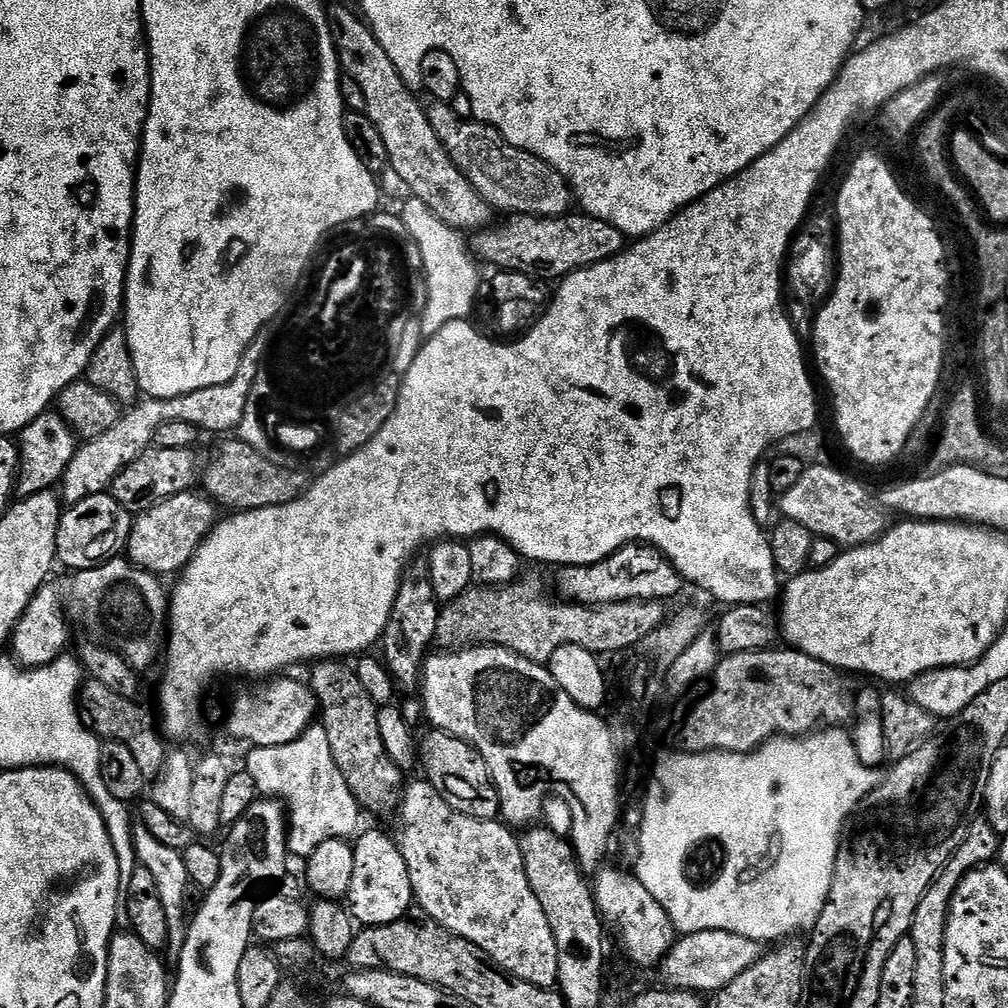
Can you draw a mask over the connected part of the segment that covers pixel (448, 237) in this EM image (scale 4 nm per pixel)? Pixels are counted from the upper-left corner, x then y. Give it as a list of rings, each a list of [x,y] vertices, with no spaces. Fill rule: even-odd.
[[[409,197],[402,205],[400,215],[422,254],[423,275],[428,290],[428,298],[422,314],[423,337],[440,332],[444,325],[452,321],[467,319],[474,308],[478,292],[482,290],[480,274],[475,259],[464,242],[465,237],[455,228],[442,222],[422,199]]]

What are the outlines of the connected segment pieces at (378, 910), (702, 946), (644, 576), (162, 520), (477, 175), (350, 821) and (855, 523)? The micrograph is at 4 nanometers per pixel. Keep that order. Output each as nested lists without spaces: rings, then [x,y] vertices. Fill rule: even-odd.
[[[384,832],[359,833],[354,844],[354,878],[350,878],[347,907],[357,925],[389,924],[405,919],[414,897],[406,862],[398,850],[395,839]],[[360,840],[360,841],[359,841]]]
[[[689,932],[681,935],[673,944],[671,950],[662,961],[664,976],[669,980],[671,987],[685,992],[697,994],[715,994],[720,992],[742,970],[754,966],[762,955],[762,944],[759,940],[742,938],[742,934],[730,934],[729,932]]]
[[[634,543],[625,544],[612,556],[599,560],[596,564],[574,564],[559,569],[556,576],[556,584],[561,588],[563,599],[573,604],[617,604],[618,602],[630,602],[631,600],[658,600],[669,602],[686,588],[686,581],[680,571],[662,555],[657,548],[650,544]]]
[[[189,490],[174,498],[166,498],[166,502],[139,513],[132,521],[126,559],[136,567],[153,572],[161,578],[168,578],[171,572],[183,573],[218,524],[217,505],[207,495],[195,496],[194,493],[195,491]]]
[[[432,102],[427,105],[428,121],[434,126],[434,134],[438,134],[438,142],[446,146],[450,158],[462,170],[464,177],[474,186],[486,203],[492,205],[493,209],[500,208],[504,214],[519,214],[521,216],[562,216],[569,211],[568,208],[574,204],[574,193],[568,180],[554,166],[550,166],[542,158],[522,150],[518,146],[510,146],[500,136],[498,130],[494,130],[488,124],[480,124],[475,120],[463,120],[454,112],[451,103]]]
[[[322,726],[306,729],[302,735],[286,746],[273,748],[253,747],[248,756],[246,770],[254,778],[256,791],[264,798],[292,796],[288,850],[293,857],[307,858],[327,840],[342,840],[357,835],[361,805],[350,790],[342,770],[334,762],[328,732]]]
[[[824,463],[805,467],[801,480],[790,486],[790,490],[779,493],[779,515],[786,520],[802,522],[813,536],[830,538],[845,549],[859,548],[861,544],[870,544],[884,535],[885,509],[868,501],[868,492],[862,485],[855,484],[846,473]]]

